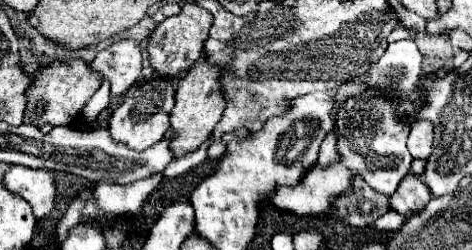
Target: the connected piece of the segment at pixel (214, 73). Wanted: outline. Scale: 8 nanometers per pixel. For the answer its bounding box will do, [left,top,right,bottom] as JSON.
[170,58,224,158]

